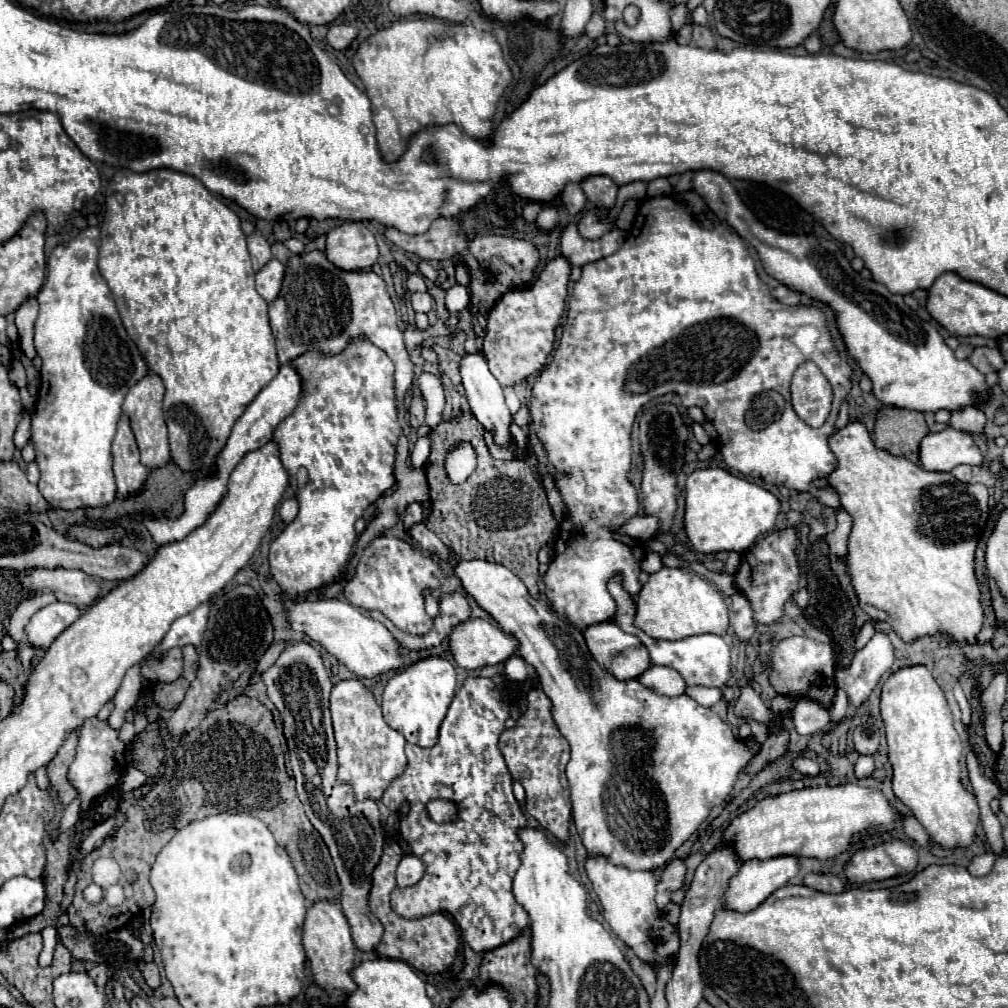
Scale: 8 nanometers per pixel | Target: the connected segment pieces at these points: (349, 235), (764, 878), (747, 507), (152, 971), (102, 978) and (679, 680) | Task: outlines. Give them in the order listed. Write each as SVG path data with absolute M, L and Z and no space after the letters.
M345 222L327 234L327 258L343 270L371 268L379 250L371 230L363 222Z
M775 856L769 860L747 860L743 862L743 868L735 874L735 880L731 880L731 888L727 890L725 908L735 908L737 912L751 912L751 908L757 908L771 892L787 884L795 874L799 872L799 858L797 856Z
M705 468L689 474L685 482L685 500L685 532L691 546L701 554L745 554L759 536L775 526L779 514L779 500L771 492L725 468Z
M139 960L139 962L137 962L137 966L139 966L139 970L141 970L141 974L143 974L145 982L147 982L151 988L159 988L161 980L159 980L159 970L157 970L157 964L155 964L155 962L145 962L145 960Z
M93 966L87 974L99 988L105 988L105 984L109 980L109 966Z
M651 666L643 676L639 676L639 682L663 696L681 696L687 690L683 676L667 666Z

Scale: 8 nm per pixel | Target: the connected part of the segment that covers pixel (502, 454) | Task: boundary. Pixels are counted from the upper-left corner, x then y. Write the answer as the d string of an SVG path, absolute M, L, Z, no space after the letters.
M485 432L485 442L487 442L487 446L489 446L489 450L491 450L491 454L493 454L495 458L501 458L501 460L507 460L507 446L503 448L503 446L495 444L495 440L493 440L493 436L491 436L489 432Z

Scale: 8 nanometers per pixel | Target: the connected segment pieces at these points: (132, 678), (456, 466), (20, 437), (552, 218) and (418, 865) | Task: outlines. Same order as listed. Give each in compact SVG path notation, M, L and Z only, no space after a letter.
M143 660L137 662L137 664L133 664L127 670L127 674L125 674L125 678L123 678L123 682L121 682L115 698L113 698L115 710L109 716L109 724L113 728L121 728L123 726L125 714L133 708L133 704L137 702L137 698L141 694L141 688L143 688L143 682L145 682L145 678L141 674L141 668L143 668Z
M457 442L447 450L445 456L445 472L453 484L461 484L467 480L477 468L477 454L471 442Z
M23 414L21 422L17 424L17 430L15 430L15 436L13 436L13 442L15 442L17 448L23 448L27 444L27 440L29 440L29 428L31 428L29 422L31 422L31 416Z
M545 204L543 210L539 212L535 224L537 224L541 230L551 230L551 228L557 224L557 210L555 210L551 204Z
M407 854L401 858L399 866L397 866L397 886L405 888L405 886L413 886L423 878L423 862L419 858L415 858L413 854Z

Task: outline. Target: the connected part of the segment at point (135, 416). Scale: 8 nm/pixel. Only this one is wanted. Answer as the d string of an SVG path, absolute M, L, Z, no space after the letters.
M149 372L143 380L139 380L129 394L125 396L123 402L123 416L129 418L131 422L131 430L135 434L139 452L141 452L141 464L147 466L147 470L165 466L169 462L169 444L167 444L167 426L161 414L161 402L163 402L163 394L165 394L165 386L161 382L161 378L153 372Z

